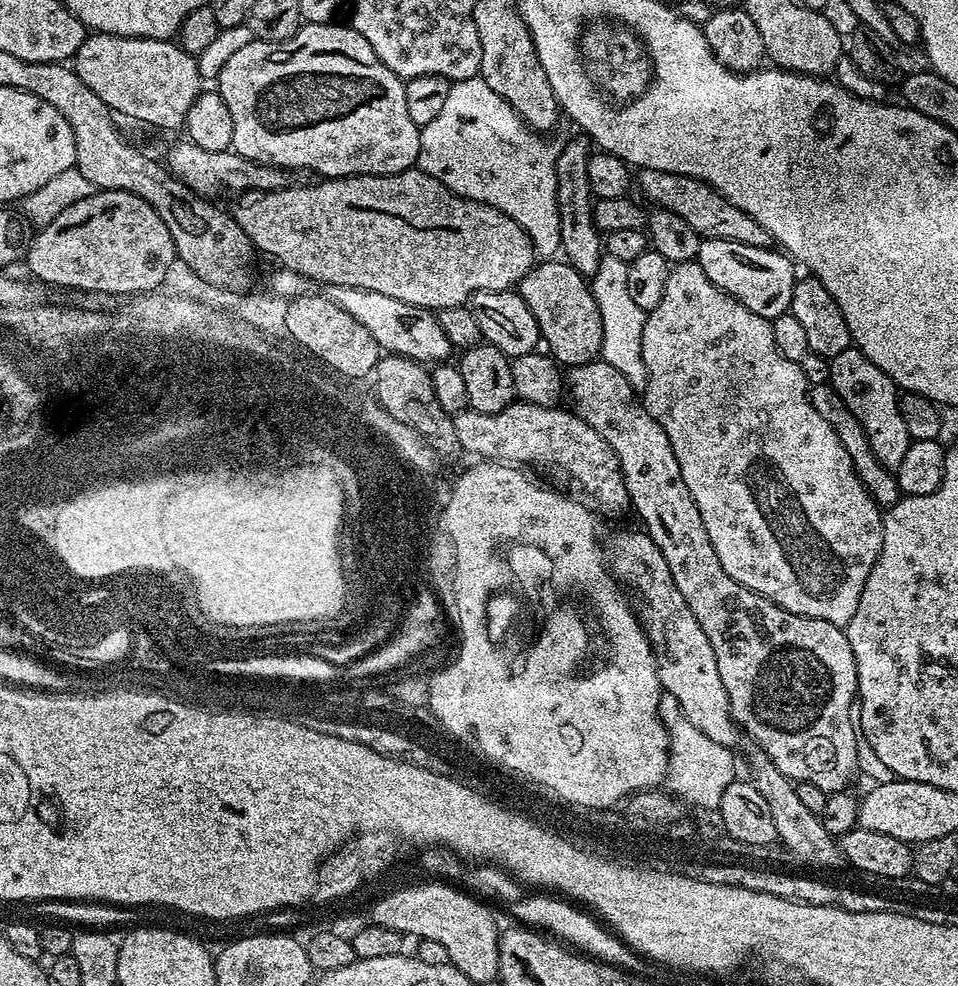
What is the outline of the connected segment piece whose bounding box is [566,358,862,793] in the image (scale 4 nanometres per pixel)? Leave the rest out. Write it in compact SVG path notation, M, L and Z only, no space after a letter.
M599 358L585 364L571 365L566 372L566 396L569 401L572 399L571 411L575 412L578 418L582 418L582 422L586 422L586 426L598 430L598 434L602 434L602 438L606 438L606 442L610 442L610 450L614 450L614 454L618 454L618 462L626 482L631 511L633 513L636 511L640 515L640 520L644 523L641 524L643 531L648 533L654 546L658 546L658 550L662 550L662 558L666 558L666 566L670 566L670 574L674 577L674 586L678 586L682 598L686 598L686 606L690 606L690 614L694 614L698 626L702 626L706 639L710 641L710 647L714 650L714 658L718 662L718 674L722 674L722 686L726 686L726 694L730 698L732 716L736 723L747 735L749 732L756 739L753 740L755 747L764 751L772 759L774 766L778 766L778 770L782 770L782 774L786 774L793 782L818 786L818 790L827 793L845 791L851 785L848 783L851 782L856 768L858 769L858 761L861 759L862 751L862 744L858 739L858 724L854 719L854 709L857 707L860 691L858 670L856 669L854 650L850 650L847 631L841 625L831 624L822 618L806 618L802 614L790 614L790 610L786 610L782 606L770 602L762 594L734 582L734 578L730 578L730 574L726 574L726 570L722 570L722 562L718 562L718 554L714 554L714 546L710 546L710 534L706 534L706 526L702 523L702 514L698 514L698 506L694 506L694 498L690 498L690 490L686 490L686 482L682 482L682 470L678 470L678 458L674 458L674 446L670 446L670 438L666 438L666 430L662 430L662 426L658 426L658 422L654 422L654 418L650 418L650 414L644 408L643 399L633 390L630 382L626 382L626 378L622 378L622 374L618 374L618 370L614 370L614 366L610 366L605 360Z

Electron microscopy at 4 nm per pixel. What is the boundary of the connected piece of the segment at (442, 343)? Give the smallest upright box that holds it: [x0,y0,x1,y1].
[326,284,453,366]

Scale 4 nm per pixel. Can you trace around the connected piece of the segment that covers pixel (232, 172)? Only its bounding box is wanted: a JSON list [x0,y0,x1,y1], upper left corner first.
[166,138,310,198]

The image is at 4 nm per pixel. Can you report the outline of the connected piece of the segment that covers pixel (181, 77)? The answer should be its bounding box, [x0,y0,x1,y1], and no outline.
[74,32,202,129]

